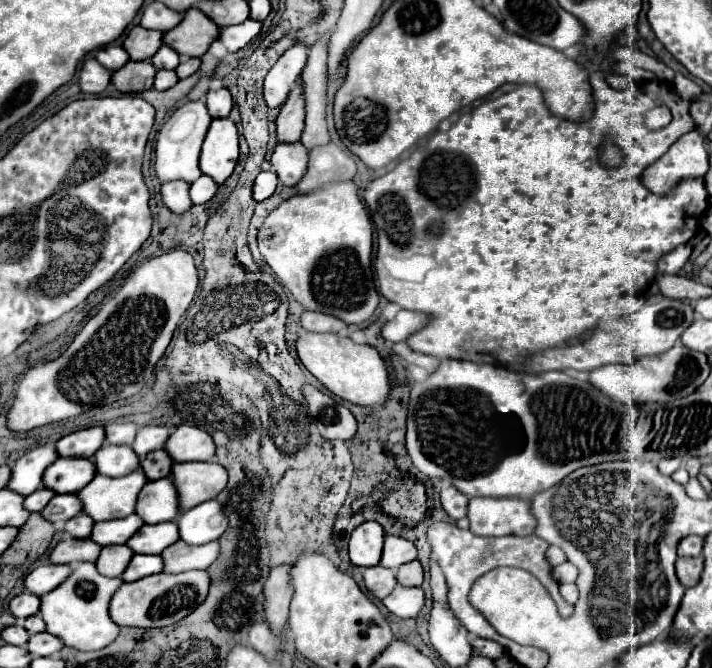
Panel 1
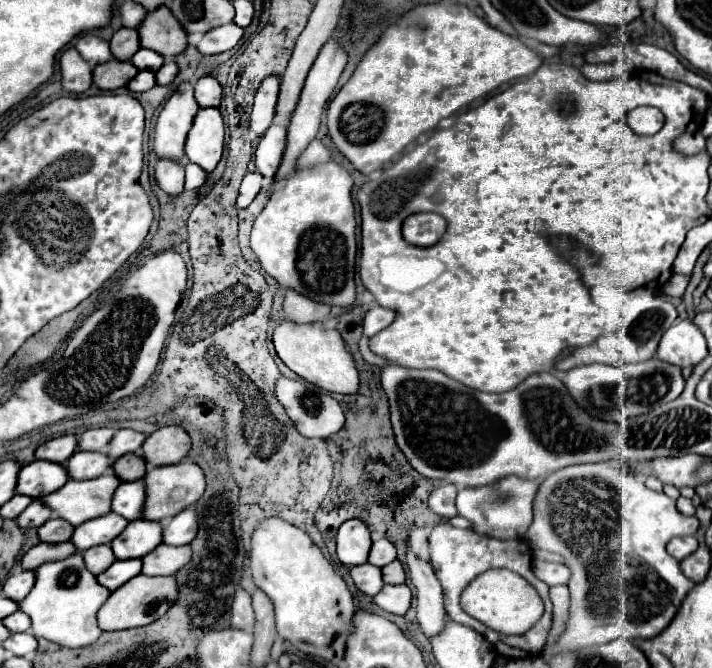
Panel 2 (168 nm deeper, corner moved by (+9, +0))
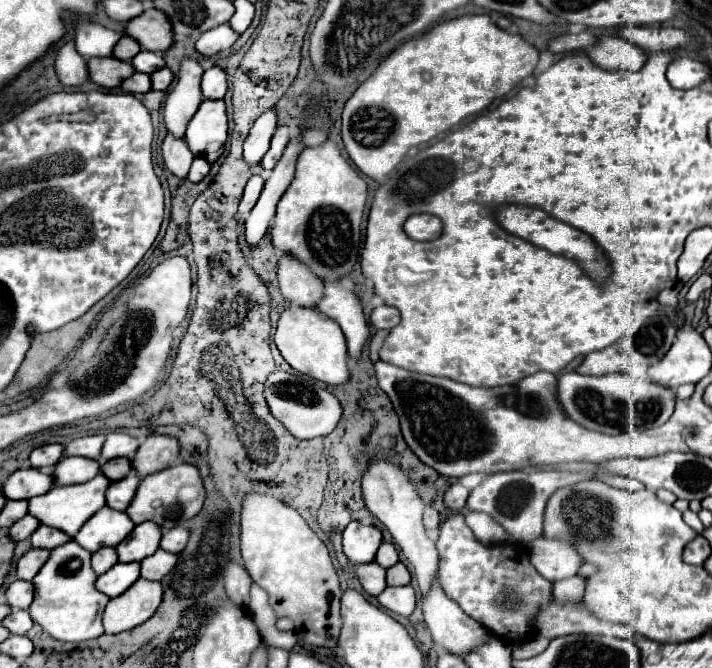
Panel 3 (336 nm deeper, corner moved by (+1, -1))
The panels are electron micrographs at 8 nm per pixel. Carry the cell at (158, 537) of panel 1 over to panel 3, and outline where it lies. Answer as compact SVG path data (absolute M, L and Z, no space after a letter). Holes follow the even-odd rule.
M152 522L138 524L124 542L116 546L120 562L142 562L160 548L162 528Z

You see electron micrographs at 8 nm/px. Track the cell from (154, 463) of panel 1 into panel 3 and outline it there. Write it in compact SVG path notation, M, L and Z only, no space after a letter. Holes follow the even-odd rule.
M116 458L116 460L110 460L102 466L104 476L108 476L108 480L112 480L112 482L128 476L130 470L132 470L132 462L128 458Z

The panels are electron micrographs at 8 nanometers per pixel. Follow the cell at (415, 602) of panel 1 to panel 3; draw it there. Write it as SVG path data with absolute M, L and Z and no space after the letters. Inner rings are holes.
M394 586L394 588L386 588L380 596L378 602L400 616L410 616L416 608L416 594L412 586Z

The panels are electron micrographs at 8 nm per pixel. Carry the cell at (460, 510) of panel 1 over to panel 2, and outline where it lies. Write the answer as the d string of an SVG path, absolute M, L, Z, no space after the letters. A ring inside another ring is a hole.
M448 483L448 485L440 485L432 491L430 495L430 509L446 519L450 517L456 517L458 511L456 511L456 505L454 505L454 499L458 495L458 487Z

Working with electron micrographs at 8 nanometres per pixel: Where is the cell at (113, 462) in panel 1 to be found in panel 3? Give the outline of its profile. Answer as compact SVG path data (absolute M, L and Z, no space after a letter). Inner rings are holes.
M64 456L60 464L54 468L54 484L66 486L66 484L78 484L78 482L88 482L92 476L100 474L100 462L98 460L88 460L82 456Z

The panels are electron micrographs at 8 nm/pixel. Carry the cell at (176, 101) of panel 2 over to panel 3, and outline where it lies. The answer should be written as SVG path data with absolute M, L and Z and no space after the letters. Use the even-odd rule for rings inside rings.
M182 60L178 82L168 90L164 102L164 124L168 134L184 138L188 120L196 114L196 108L202 104L202 80L204 68L196 60Z

